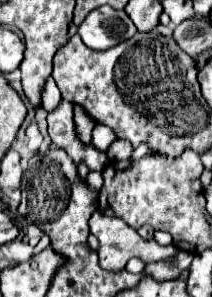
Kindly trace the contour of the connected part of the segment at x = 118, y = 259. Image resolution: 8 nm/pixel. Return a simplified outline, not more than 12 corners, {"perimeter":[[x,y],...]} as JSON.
{"perimeter":[[94,212],[90,232],[100,240],[104,270],[122,270],[130,258],[144,264],[178,254],[140,238],[118,216]]}

